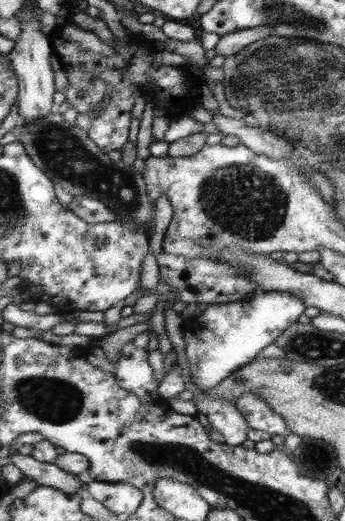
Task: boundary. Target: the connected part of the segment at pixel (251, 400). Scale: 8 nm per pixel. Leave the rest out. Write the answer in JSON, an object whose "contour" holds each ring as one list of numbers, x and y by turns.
{"contour":[[258,393,240,395,235,407,242,413,247,424,252,429,266,431,272,436,283,435,286,437,289,426,287,421,284,421,283,417,278,413,272,411,270,405,266,403,266,399,262,399]]}

